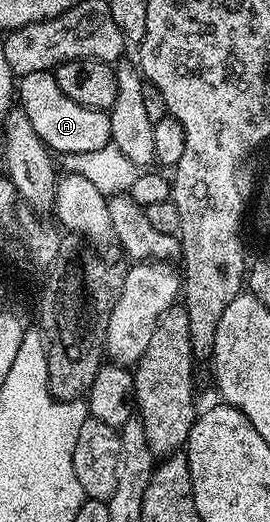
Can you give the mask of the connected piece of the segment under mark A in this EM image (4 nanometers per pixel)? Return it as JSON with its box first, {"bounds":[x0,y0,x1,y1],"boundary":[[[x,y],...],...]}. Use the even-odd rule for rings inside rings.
{"bounds":[17,71,111,155],"boundary":[[[33,71],[29,75],[19,77],[17,81],[17,105],[29,117],[33,129],[43,140],[52,154],[66,155],[84,153],[85,151],[101,151],[111,144],[111,119],[102,109],[81,107],[81,103],[73,103],[65,91],[61,91],[54,72]]]}

